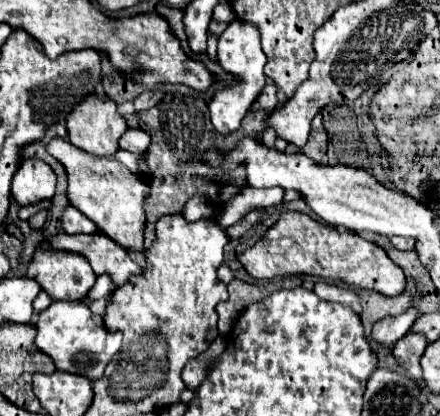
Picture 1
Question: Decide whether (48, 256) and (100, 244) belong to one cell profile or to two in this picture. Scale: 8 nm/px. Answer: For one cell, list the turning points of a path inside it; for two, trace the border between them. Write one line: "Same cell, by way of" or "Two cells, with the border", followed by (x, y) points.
Two cells, with the border (48, 241), (48, 243), (51, 243), (58, 249), (78, 252), (85, 256), (93, 272), (98, 277)

